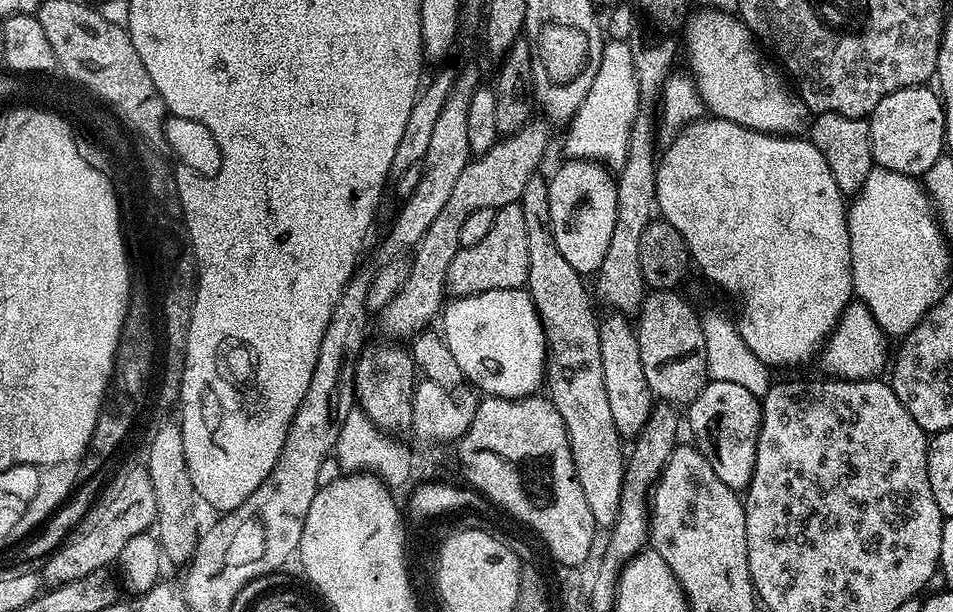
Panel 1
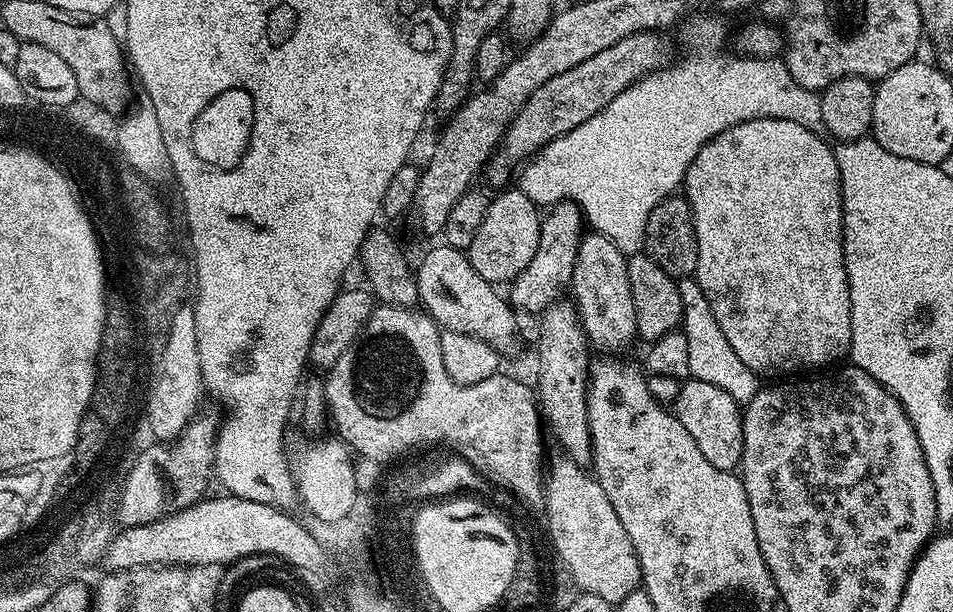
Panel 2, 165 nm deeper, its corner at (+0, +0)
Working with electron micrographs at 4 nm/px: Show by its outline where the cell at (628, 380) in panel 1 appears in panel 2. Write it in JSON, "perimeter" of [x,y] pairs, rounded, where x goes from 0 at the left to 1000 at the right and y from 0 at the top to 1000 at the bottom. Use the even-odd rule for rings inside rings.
{"perimeter":[[[622,377],[610,384],[607,422],[598,453],[598,477],[599,471],[604,482],[604,513],[622,570],[646,572],[642,569],[655,569],[662,556],[668,554],[667,502],[661,480],[659,420],[644,402],[644,395],[640,395],[640,389]]]}

